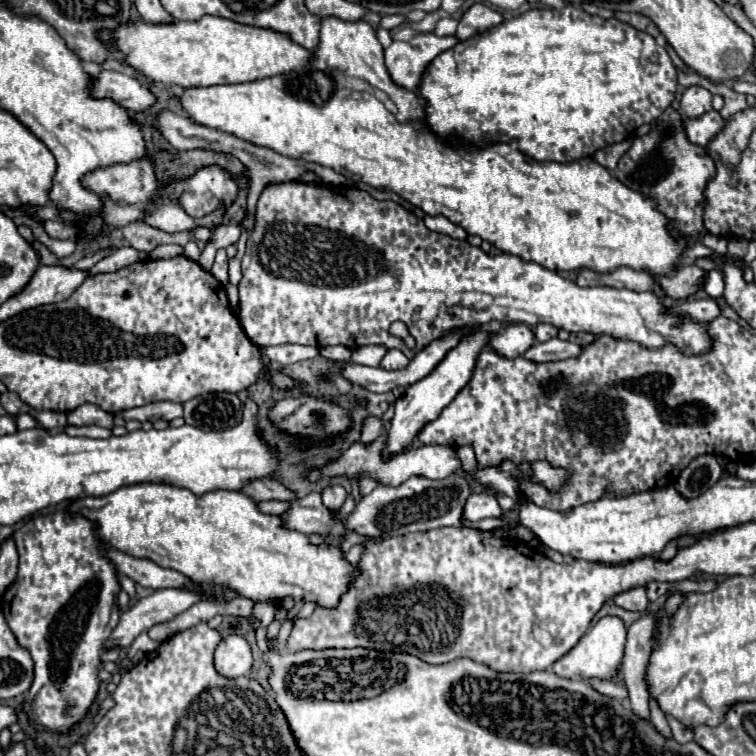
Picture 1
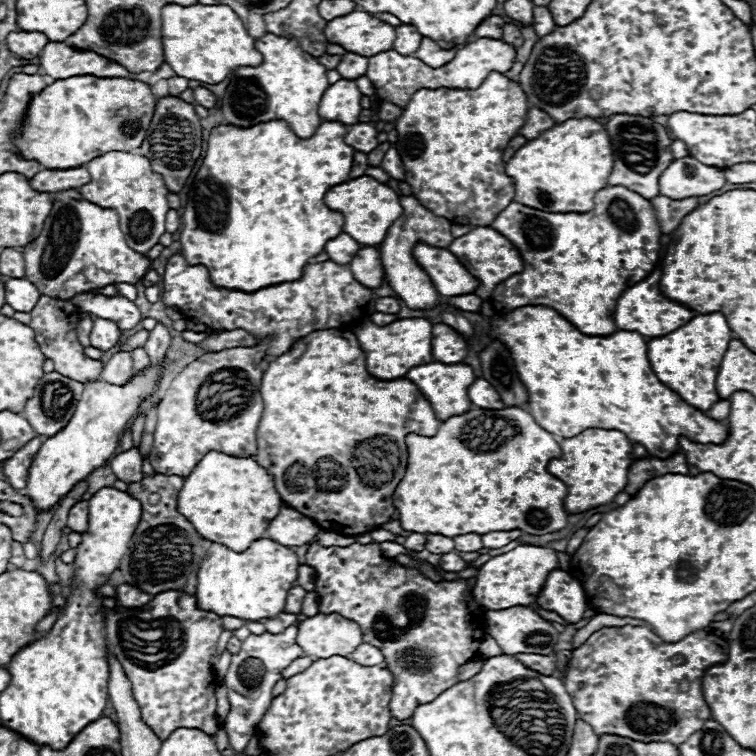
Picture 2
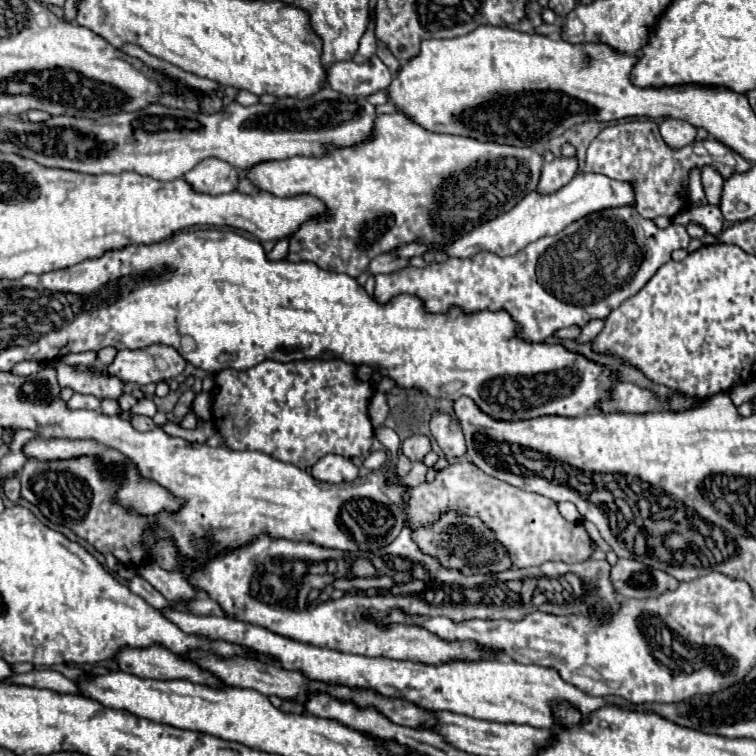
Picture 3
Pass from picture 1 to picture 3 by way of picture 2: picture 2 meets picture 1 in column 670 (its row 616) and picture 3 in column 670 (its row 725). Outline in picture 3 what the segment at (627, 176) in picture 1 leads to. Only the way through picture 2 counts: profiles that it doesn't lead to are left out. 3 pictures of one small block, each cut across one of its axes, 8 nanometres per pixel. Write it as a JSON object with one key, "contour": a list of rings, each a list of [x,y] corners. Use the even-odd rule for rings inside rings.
{"contour":[[[632,120],[624,124],[614,124],[604,128],[588,148],[586,154],[586,172],[604,174],[612,180],[636,180],[636,210],[642,218],[666,216],[672,218],[680,210],[684,210],[690,200],[688,196],[676,196],[680,188],[686,188],[690,182],[692,168],[712,166],[726,180],[732,172],[748,172],[752,164],[744,160],[738,152],[728,148],[716,138],[696,140],[684,148],[670,148],[664,144],[658,124],[654,120]]]}

